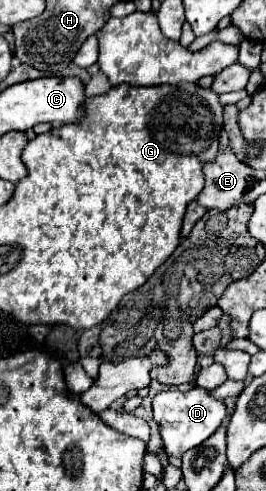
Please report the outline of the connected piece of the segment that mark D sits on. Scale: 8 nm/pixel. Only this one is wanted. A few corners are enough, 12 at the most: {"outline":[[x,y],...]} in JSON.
{"outline":[[198,388],[154,398],[168,456],[210,438],[224,402]]}

